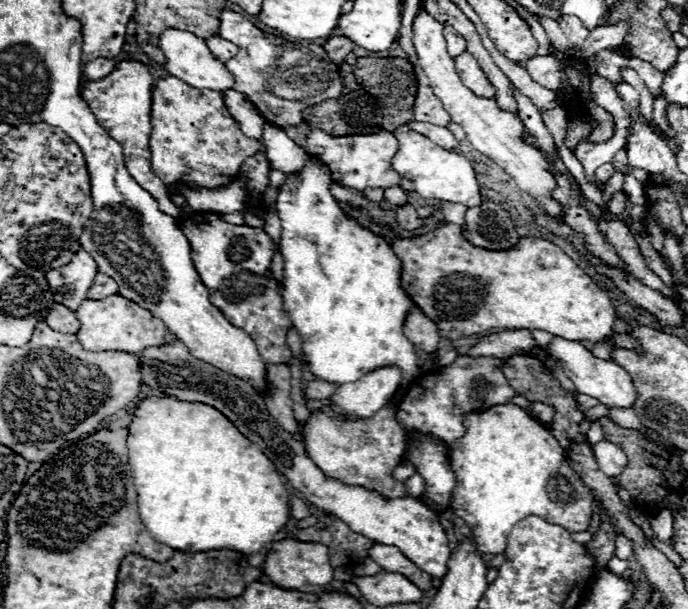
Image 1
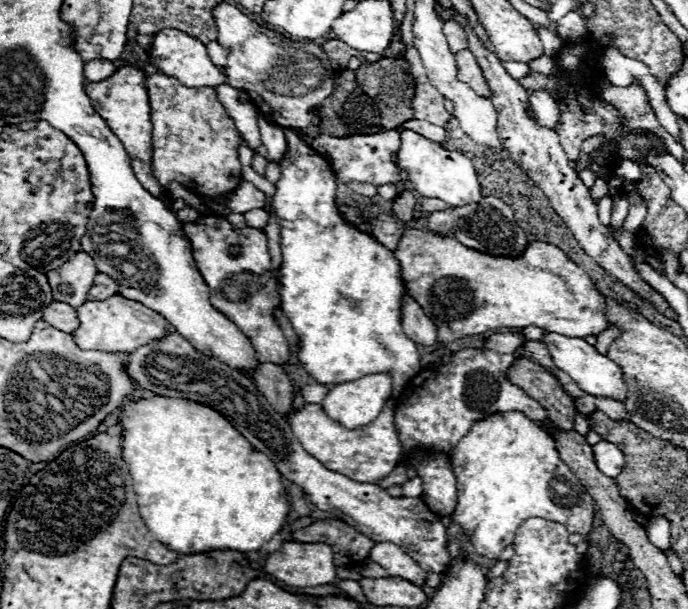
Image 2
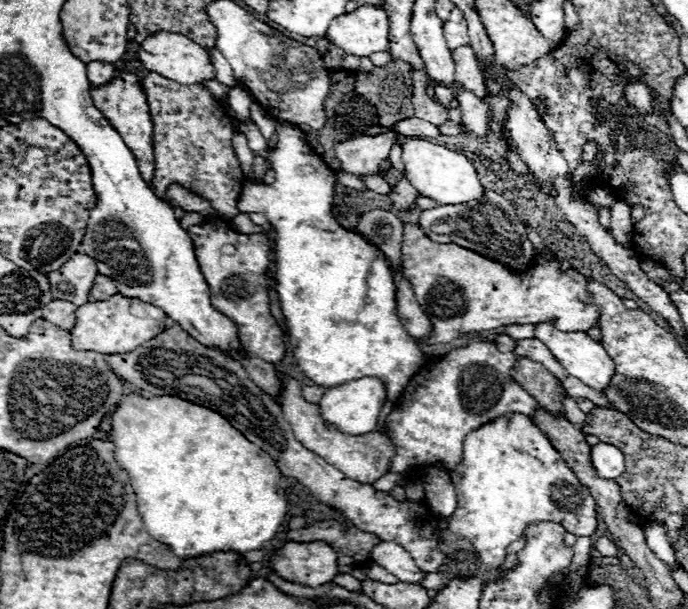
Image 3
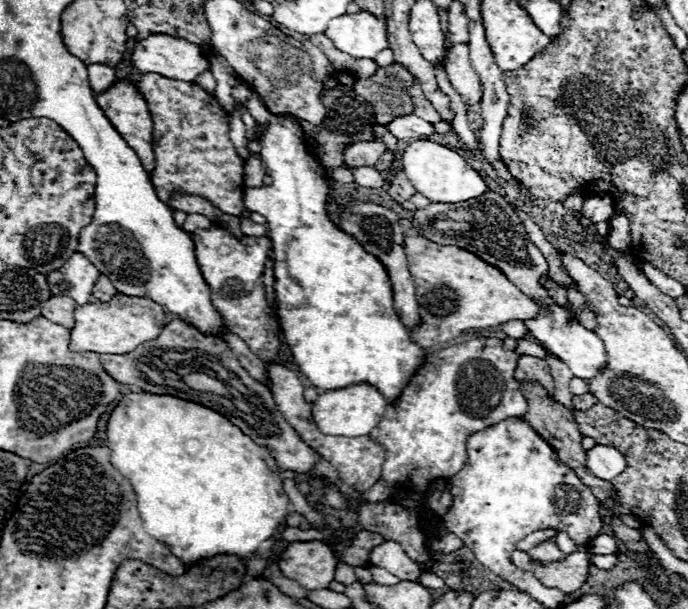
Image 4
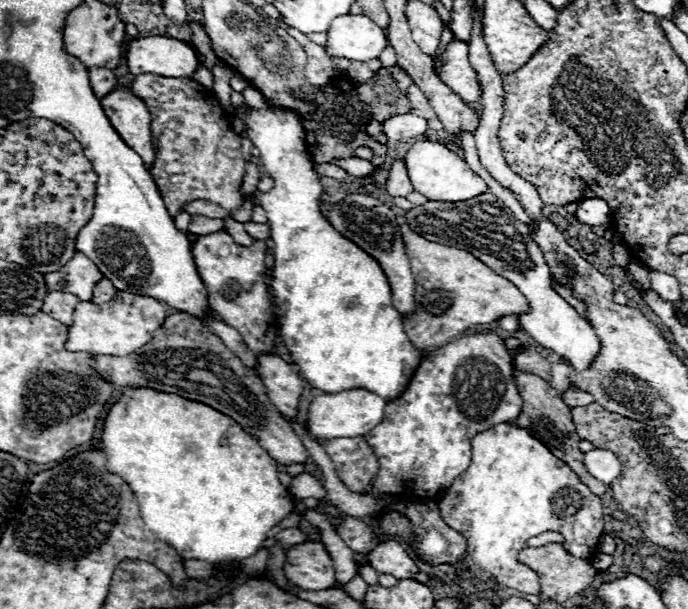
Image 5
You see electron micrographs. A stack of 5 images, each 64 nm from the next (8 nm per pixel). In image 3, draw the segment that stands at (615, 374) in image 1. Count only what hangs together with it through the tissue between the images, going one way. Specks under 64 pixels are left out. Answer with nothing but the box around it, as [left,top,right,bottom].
[536,324,616,392]

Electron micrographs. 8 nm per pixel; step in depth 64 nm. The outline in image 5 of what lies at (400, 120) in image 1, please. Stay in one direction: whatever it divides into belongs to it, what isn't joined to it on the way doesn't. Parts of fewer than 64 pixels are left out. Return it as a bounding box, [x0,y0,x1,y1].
[356,66,412,122]

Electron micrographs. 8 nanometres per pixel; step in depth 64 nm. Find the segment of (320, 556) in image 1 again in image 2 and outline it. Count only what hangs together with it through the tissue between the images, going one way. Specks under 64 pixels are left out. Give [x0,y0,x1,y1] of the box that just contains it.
[264,542,336,588]

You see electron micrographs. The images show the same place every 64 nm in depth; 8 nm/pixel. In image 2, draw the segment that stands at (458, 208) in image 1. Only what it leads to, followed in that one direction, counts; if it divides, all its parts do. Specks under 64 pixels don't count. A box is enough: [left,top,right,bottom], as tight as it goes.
[421,198,454,212]

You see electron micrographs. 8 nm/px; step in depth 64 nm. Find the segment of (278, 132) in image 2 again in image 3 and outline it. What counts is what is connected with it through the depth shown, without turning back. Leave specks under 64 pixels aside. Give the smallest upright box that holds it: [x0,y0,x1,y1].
[250,102,278,148]

